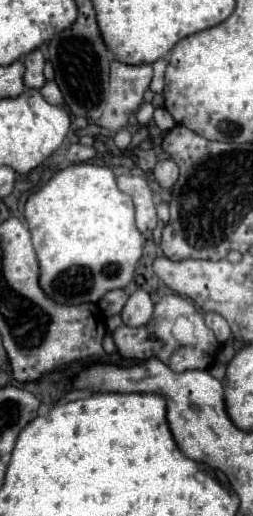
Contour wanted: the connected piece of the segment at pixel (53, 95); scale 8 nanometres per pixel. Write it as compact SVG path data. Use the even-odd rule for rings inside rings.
M47 81L43 87L41 87L41 95L51 103L51 105L63 105L63 95L57 87L55 81Z

